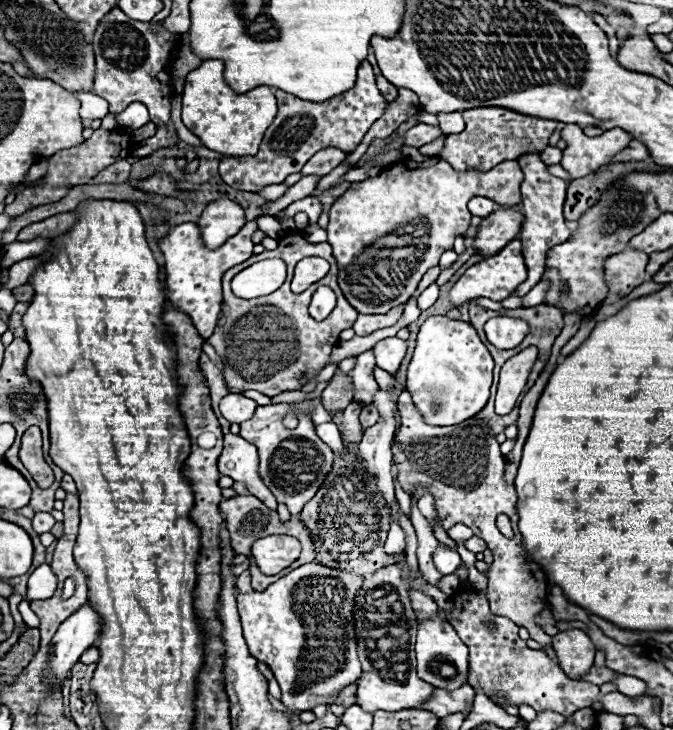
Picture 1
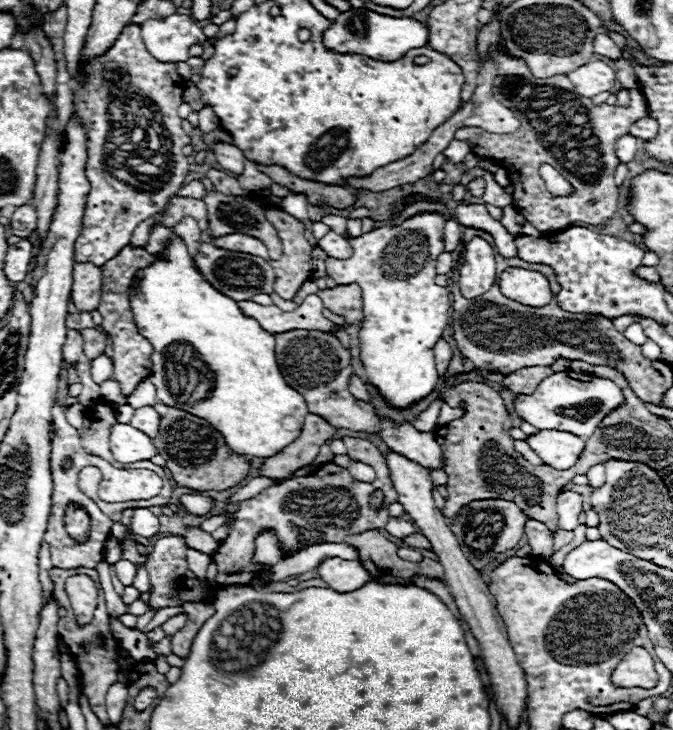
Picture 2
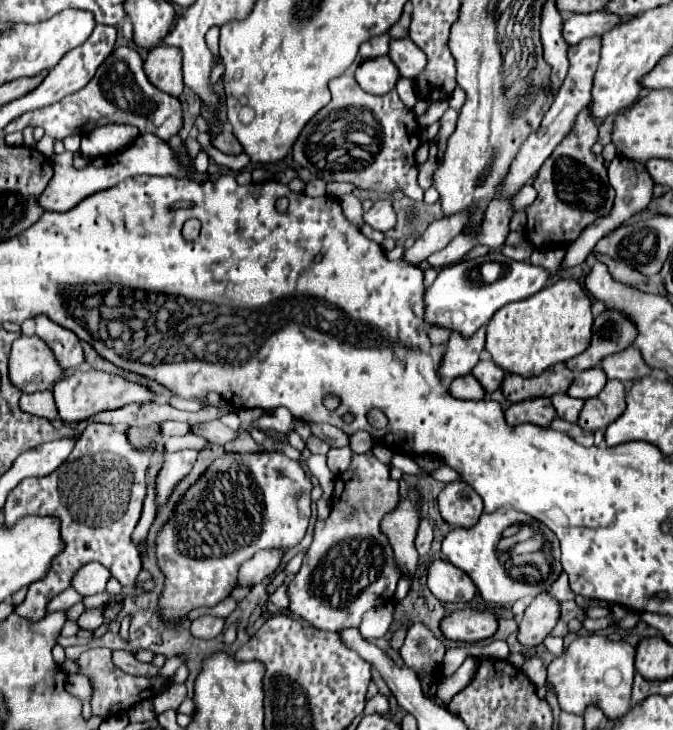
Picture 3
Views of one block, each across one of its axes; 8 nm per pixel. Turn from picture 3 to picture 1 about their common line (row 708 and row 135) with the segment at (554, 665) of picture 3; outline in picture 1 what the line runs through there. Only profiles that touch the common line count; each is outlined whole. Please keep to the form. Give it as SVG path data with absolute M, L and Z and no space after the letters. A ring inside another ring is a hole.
M568 124L562 130L562 138L568 138L568 148L562 154L560 166L568 172L568 180L588 176L604 164L612 164L612 156L632 140L624 130L612 128L602 136L590 138L580 126Z

